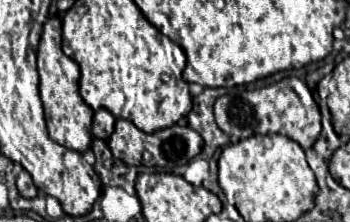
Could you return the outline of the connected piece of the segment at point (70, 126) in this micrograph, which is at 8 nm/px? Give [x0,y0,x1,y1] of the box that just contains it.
[38,17,94,153]

